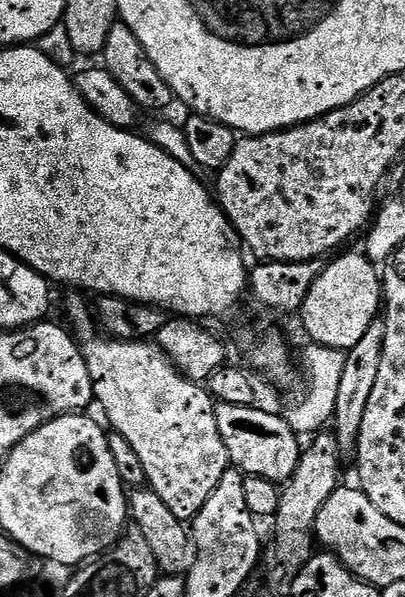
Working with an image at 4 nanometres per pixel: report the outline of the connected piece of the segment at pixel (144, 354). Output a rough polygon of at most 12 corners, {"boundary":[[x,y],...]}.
{"boundary":[[96,337],[95,404],[191,522],[230,468],[217,402],[151,340]]}

